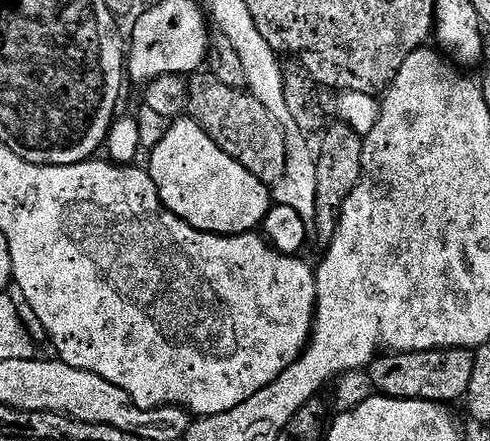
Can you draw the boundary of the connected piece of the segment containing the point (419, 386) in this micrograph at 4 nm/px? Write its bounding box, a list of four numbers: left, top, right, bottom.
[367,349,474,403]

